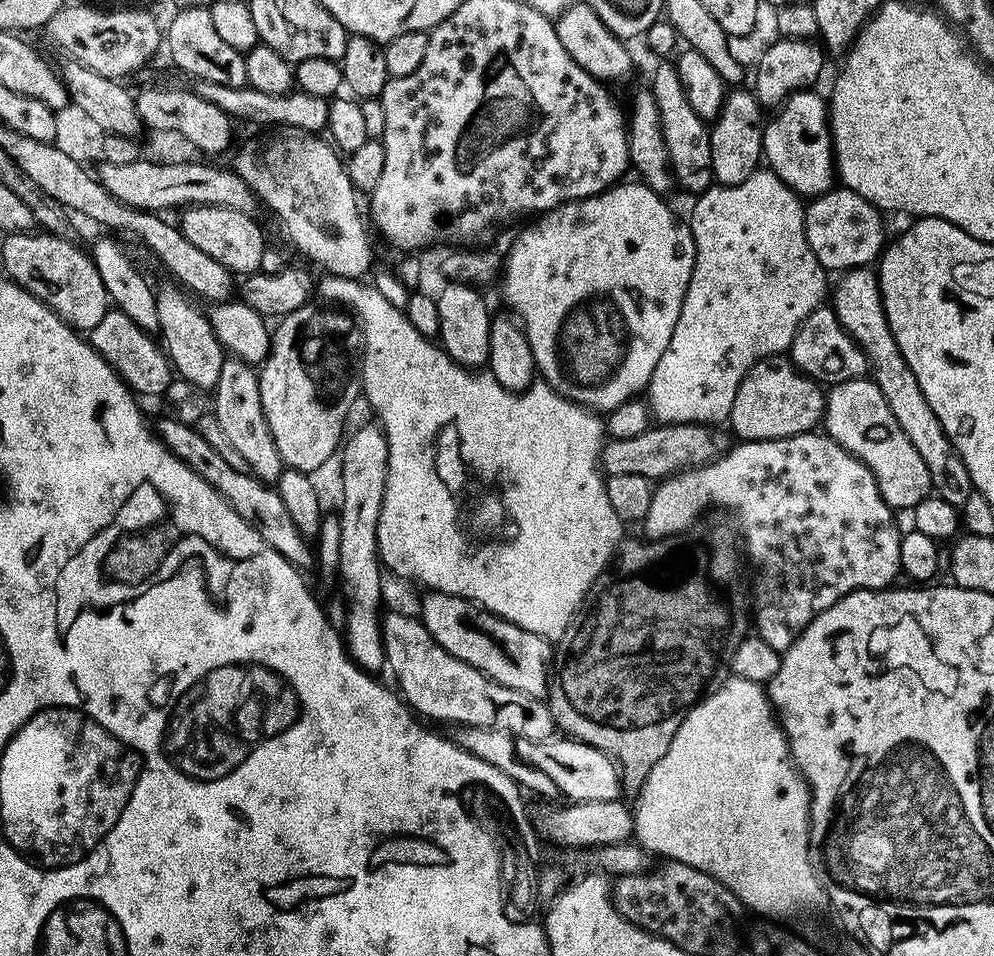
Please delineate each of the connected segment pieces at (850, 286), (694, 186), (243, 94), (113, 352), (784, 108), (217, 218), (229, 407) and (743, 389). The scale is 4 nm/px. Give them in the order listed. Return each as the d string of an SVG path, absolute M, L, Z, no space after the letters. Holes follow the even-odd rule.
M867 267L848 270L843 273L840 285L836 288L836 297L830 300L840 325L855 338L857 346L868 355L868 366L871 379L882 390L886 402L890 406L898 426L914 442L914 450L922 454L922 462L926 462L926 470L930 470L932 492L946 502L961 505L973 492L972 479L960 456L952 448L948 435L942 430L942 422L934 410L930 410L930 402L926 402L926 394L922 394L922 386L918 386L918 378L914 378L914 370L902 358L898 350L898 342L894 342L894 334L888 325L884 313L884 303L880 297L880 282L875 271L868 272Z
M671 63L664 64L652 76L650 91L658 106L660 129L668 151L668 165L672 167L675 183L680 184L691 194L699 194L712 187L712 163L710 162L710 128L694 110L690 110L690 102L686 102L686 94L682 82L678 82L678 74Z
M192 80L190 87L206 102L214 102L218 110L222 110L233 121L245 120L248 124L280 124L285 129L296 128L304 132L320 134L327 129L330 118L331 103L318 98L318 94L306 94L293 90L286 94L262 94L262 90L250 87L235 88L234 86L218 86L214 82Z
M110 310L87 333L86 339L92 348L106 363L119 374L120 379L132 389L137 397L163 397L174 379L174 369L168 353L158 343L153 333L142 330L138 322L134 322L128 315L118 310ZM157 344L157 345L156 345Z
M816 90L794 92L779 105L776 114L764 126L763 159L767 167L801 198L824 195L834 187L832 129L828 126L825 97L820 97Z
M199 206L185 207L180 214L180 220L178 219L180 232L187 240L194 242L194 246L198 246L198 250L210 254L210 258L214 258L214 262L222 262L222 266L226 266L229 272L239 274L241 277L261 271L266 240L264 240L263 230L260 229L259 219L229 208L202 208Z
M225 359L222 374L218 376L214 389L214 415L218 426L222 426L222 431L227 435L227 447L244 459L243 467L250 470L256 479L275 485L286 469L278 454L278 446L274 446L274 434L270 432L262 408L260 377L257 369L248 361Z
M787 355L768 356L758 361L746 374L746 378L742 378L742 386L738 386L738 394L734 394L734 406L727 423L732 424L741 441L790 438L813 431L823 421L825 395L821 385L805 372L792 367Z

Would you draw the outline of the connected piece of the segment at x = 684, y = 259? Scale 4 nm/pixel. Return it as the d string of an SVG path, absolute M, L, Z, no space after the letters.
M643 182L624 183L617 183L597 196L585 200L572 200L568 204L558 205L550 212L537 215L529 228L521 230L520 237L513 242L512 249L503 257L504 300L513 308L509 309L524 326L539 377L559 396L581 404L597 414L610 413L622 406L622 402L639 397L642 390L647 389L648 379L654 374L654 366L658 358L662 358L664 348L670 346L670 334L674 326L678 326L680 302L686 298L688 277L691 276L696 261L696 247L694 238L690 235L689 225L685 221L683 224L680 220L672 220L671 210L664 205L665 197L647 188Z

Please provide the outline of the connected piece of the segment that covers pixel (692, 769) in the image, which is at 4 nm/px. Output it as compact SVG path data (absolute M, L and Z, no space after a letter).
M729 675L728 679L719 688L709 691L693 708L689 708L682 726L674 734L674 742L670 742L670 750L658 758L654 770L646 778L642 791L639 793L636 806L634 804L635 823L638 825L638 844L664 860L677 860L686 866L694 866L706 874L710 874L722 886L726 886L740 899L745 909L753 908L761 912L761 917L781 925L797 924L799 931L816 932L820 928L820 911L826 908L824 888L820 885L820 879L812 869L812 859L808 849L808 827L810 818L810 806L812 794L808 783L792 763L792 754L788 751L788 740L784 737L784 729L781 728L779 719L773 709L772 702L768 698L765 685L746 682L746 678L738 678Z

